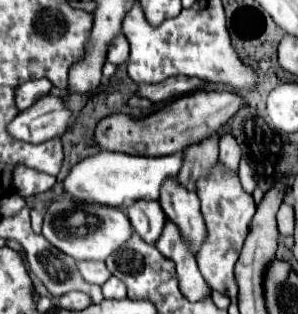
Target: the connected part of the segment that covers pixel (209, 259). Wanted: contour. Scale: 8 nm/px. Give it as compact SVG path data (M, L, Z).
M215 166L209 174L209 178L199 180L197 182L197 196L201 200L201 214L205 218L207 224L207 240L201 246L199 254L197 254L197 264L199 264L199 272L203 274L203 278L207 280L207 284L229 296L229 298L237 298L237 282L235 282L235 262L239 258L241 246L245 242L247 236L247 228L251 218L255 216L255 202L253 196L249 196L241 184L239 178L231 172L223 172L219 166Z

